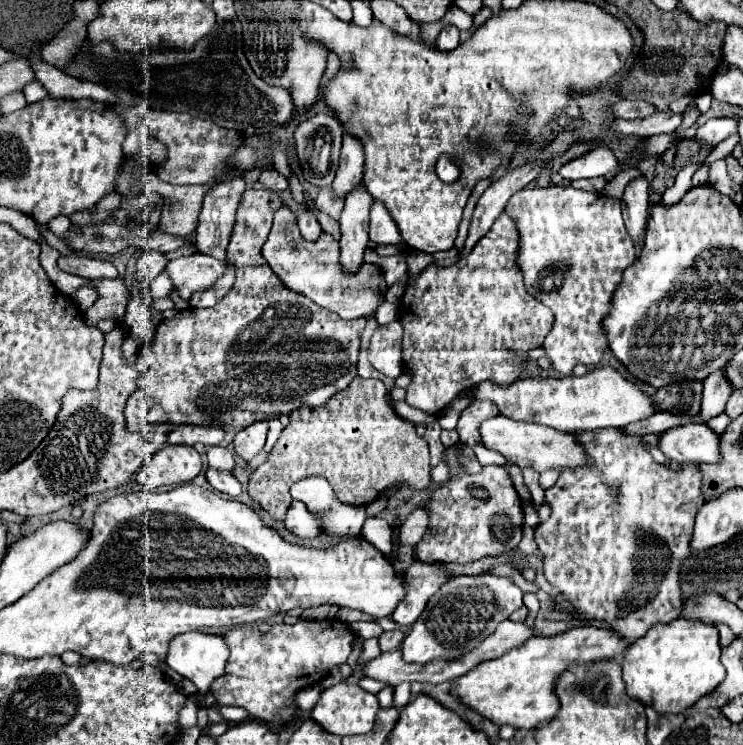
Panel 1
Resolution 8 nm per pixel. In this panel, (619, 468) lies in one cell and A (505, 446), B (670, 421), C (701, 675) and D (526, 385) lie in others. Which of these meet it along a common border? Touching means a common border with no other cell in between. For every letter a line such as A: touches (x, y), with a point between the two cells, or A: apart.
A: touches (582, 449)
B: touches (631, 433)
C: touches (650, 627)
D: touches (597, 428)

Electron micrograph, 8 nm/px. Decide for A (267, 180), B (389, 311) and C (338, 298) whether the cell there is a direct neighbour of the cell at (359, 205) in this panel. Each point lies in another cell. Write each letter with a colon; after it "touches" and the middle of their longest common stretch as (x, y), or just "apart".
A: apart
B: apart
C: touches (341, 263)

